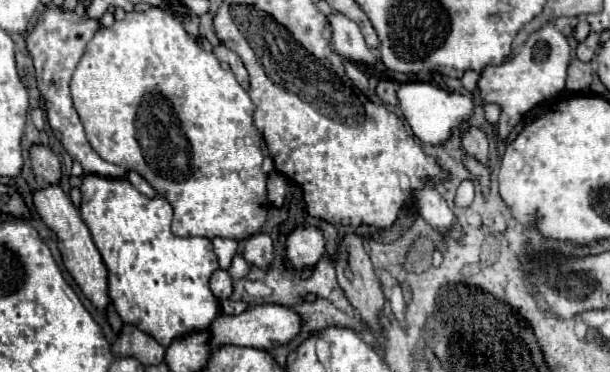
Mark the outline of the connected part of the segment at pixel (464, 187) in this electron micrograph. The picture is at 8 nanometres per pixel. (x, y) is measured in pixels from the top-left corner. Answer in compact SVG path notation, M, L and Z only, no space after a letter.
M472 180L463 181L456 192L455 207L465 207L469 205L475 195L474 182Z

